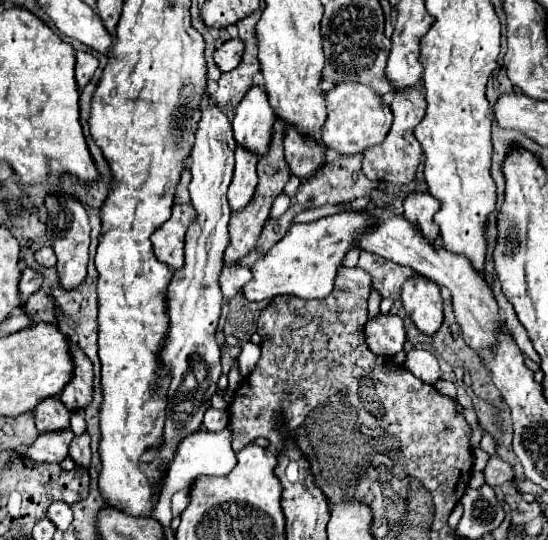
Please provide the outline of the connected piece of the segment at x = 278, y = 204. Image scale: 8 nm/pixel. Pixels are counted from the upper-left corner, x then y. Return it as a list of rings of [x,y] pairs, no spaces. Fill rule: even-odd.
[[[282,191],[281,195],[278,195],[273,202],[270,217],[274,218],[277,215],[282,215],[286,212],[288,207],[290,206],[290,198],[285,195],[285,193]]]

